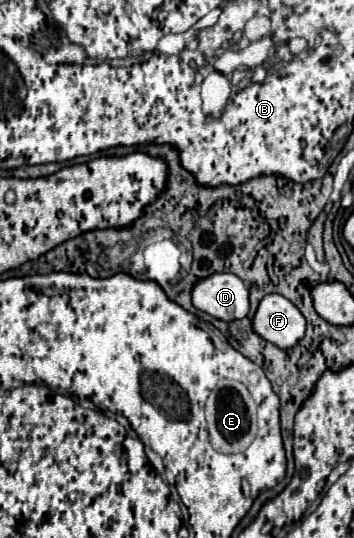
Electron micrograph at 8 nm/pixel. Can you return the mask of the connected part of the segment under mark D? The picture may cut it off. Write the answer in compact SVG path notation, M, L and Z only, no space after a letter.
M213 274L195 284L193 306L217 320L241 320L249 314L249 288L235 274Z

